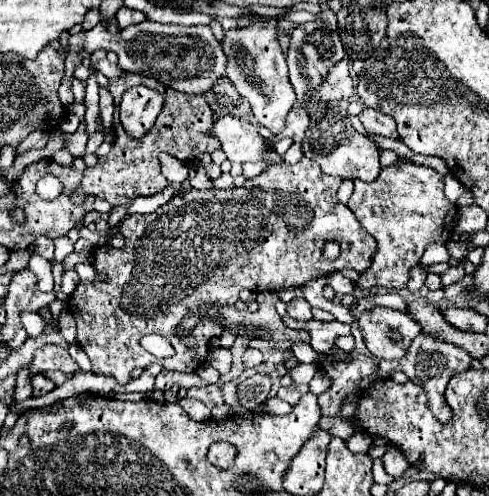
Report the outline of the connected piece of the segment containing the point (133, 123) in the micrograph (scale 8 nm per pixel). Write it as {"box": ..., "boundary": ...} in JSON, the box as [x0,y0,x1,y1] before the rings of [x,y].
{"box":[120,85,164,137],"boundary":[[[142,85],[128,89],[120,104],[120,123],[124,131],[130,137],[142,137],[152,129],[162,109],[162,103],[164,103],[162,95],[154,89]]]}

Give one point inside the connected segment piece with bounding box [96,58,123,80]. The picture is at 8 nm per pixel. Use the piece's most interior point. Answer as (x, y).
(110, 70)

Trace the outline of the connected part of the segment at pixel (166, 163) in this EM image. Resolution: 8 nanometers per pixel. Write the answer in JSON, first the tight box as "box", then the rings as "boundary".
{"box":[160,153,188,183],"boundary":[[[160,153],[160,165],[162,165],[162,175],[170,183],[184,183],[188,179],[188,165],[178,161],[176,157],[168,153]]]}

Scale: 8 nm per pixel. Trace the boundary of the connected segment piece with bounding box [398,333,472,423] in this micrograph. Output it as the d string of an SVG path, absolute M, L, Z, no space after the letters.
M420 333L414 339L408 353L398 361L398 367L400 367L400 371L404 371L408 375L408 379L412 383L418 383L428 393L428 401L430 401L430 409L432 409L434 417L440 419L442 423L446 423L446 421L452 419L452 413L448 411L448 403L444 399L446 385L456 373L466 371L470 367L470 363L472 363L472 357L464 349L460 349L456 345L450 345L450 343L442 343L442 341L438 341L430 335Z

